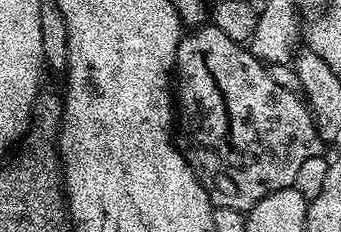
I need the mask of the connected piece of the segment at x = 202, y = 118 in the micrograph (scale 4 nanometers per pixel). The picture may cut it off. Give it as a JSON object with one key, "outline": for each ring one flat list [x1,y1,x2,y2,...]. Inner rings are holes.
{"outline":[[211,24,201,25,191,32,185,33,180,40,180,46,176,49,176,65,174,67,175,81,180,81,180,94,178,90,178,134,184,137,182,141,182,153,188,162,188,167,196,173,196,179,204,185,204,190,208,193,208,199,212,201,213,207,224,210,241,210,247,212,252,206,270,194,278,192,287,186,294,186,295,176,298,175,298,168,305,163,306,158,314,154,318,146,318,135,316,125,312,123,312,111,297,91,282,88,282,84,277,84,273,79,269,67,255,58,251,49,247,45,230,40,226,32,222,32,217,26]]}

